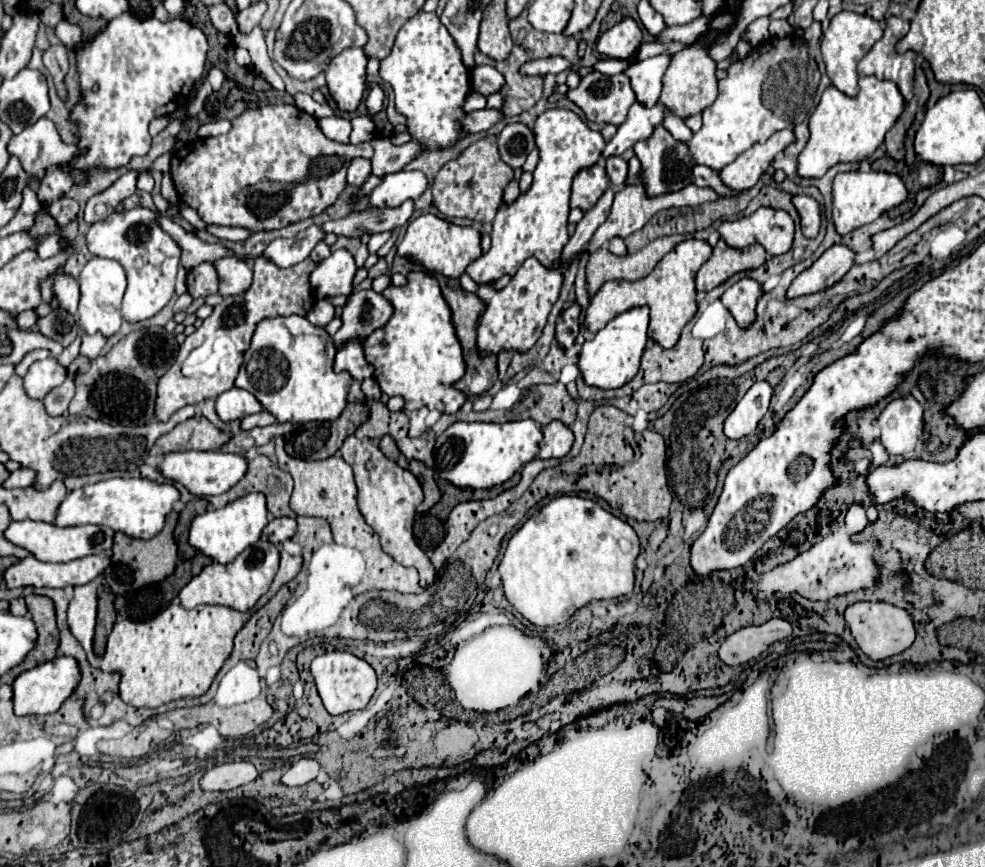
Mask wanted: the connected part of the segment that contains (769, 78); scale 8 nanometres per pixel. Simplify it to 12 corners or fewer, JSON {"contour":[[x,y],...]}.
{"contour":[[770,38],[728,68],[688,142],[722,170],[814,108],[808,48]]}

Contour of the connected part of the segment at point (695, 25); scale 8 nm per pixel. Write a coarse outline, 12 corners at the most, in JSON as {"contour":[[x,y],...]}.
{"contour":[[700,16],[684,26],[666,28],[656,42],[692,44],[708,30]]}

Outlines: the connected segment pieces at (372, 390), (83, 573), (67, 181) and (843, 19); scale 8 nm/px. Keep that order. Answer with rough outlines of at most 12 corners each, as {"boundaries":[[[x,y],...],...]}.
{"boundaries":[[[373,377],[362,382],[366,398],[377,401],[381,390]],[[34,556],[12,564],[8,588],[66,588],[88,584],[108,556],[86,556],[66,564]],[[54,166],[40,182],[38,200],[52,204],[72,188],[68,166]],[[842,10],[822,36],[832,84],[858,94],[856,64],[882,38],[880,24]]]}

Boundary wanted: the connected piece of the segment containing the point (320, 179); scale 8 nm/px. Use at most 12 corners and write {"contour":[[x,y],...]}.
{"contour":[[294,104],[248,108],[172,158],[206,224],[324,212],[368,146]]}

